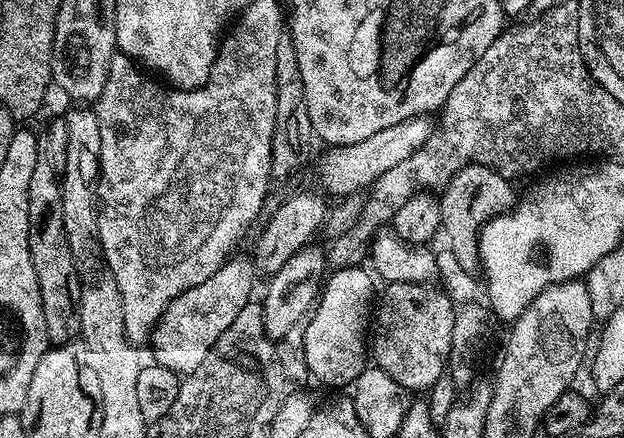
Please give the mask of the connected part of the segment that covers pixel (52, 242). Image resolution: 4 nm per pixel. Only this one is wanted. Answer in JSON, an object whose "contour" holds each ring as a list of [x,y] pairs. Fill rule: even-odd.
{"contour":[[[44,141],[38,142],[38,161],[30,176],[30,261],[34,261],[34,274],[38,276],[38,293],[42,297],[42,317],[46,321],[47,337],[51,346],[75,342],[80,335],[80,293],[82,276],[76,270],[76,258],[66,237],[66,225],[62,222],[61,174],[56,172]]]}

